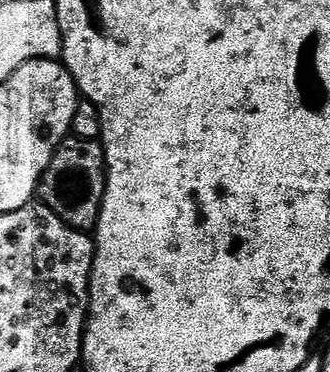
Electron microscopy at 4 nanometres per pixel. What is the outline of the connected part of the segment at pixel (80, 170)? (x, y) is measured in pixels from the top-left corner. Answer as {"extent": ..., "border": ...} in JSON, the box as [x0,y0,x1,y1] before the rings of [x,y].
{"extent":[37,137,106,232],"border":[[[67,137],[56,149],[38,183],[37,198],[72,229],[93,232],[106,196],[106,151],[97,139]]]}

